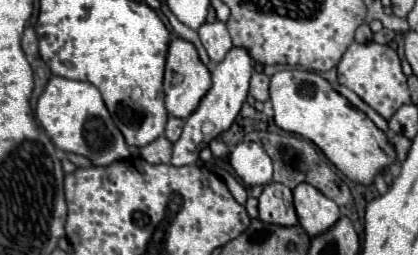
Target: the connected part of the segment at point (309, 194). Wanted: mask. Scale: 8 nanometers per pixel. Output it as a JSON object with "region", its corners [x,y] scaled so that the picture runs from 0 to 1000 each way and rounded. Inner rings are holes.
{"region":[[[715,722],[701,745],[701,769],[715,878],[744,933],[782,910],[816,847],[806,800],[782,769],[773,769],[744,722]]]}

